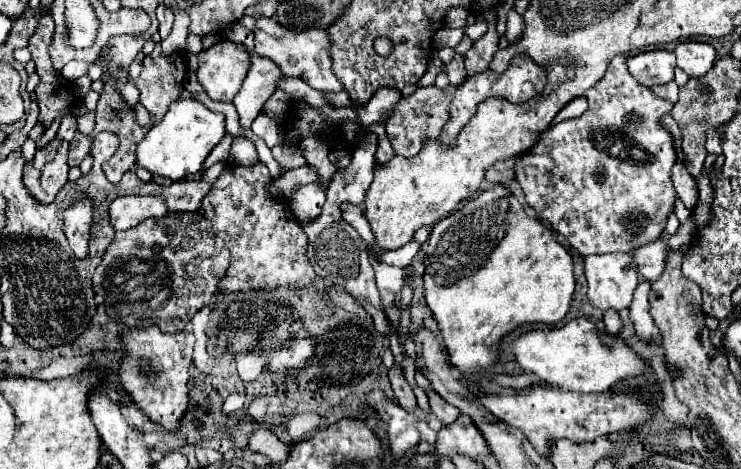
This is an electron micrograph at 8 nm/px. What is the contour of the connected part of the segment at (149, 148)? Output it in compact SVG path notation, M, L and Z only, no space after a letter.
M179 99L169 105L163 121L153 125L153 129L137 145L137 167L147 169L153 175L169 177L181 181L185 175L193 175L201 169L205 157L225 135L225 119L221 113L211 113L203 103L195 99Z

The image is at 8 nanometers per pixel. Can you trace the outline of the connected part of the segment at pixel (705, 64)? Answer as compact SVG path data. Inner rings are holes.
M699 41L677 43L675 55L677 55L677 67L681 67L689 77L703 77L715 65L717 59L715 47Z

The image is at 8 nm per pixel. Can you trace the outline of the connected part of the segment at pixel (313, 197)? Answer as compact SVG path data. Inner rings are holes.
M309 183L309 185L297 187L295 195L291 197L289 207L291 207L295 219L303 225L303 223L309 223L315 217L319 217L323 203L325 203L325 191L321 189L321 185Z

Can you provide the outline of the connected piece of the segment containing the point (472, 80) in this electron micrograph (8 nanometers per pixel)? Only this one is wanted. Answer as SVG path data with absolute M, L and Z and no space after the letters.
M521 55L515 57L513 63L509 65L509 69L505 73L501 73L501 75L495 75L491 69L487 69L487 71L483 71L479 75L467 77L459 85L459 89L455 93L455 99L451 101L451 109L449 109L451 111L451 119L443 127L443 133L439 135L439 141L443 141L445 145L453 145L455 143L455 135L475 115L475 109L477 109L477 105L481 101L485 101L489 97L505 97L505 99L509 99L513 103L523 103L523 101L529 101L531 97L535 97L543 89L543 85L545 85L545 73L543 73L543 69L539 69L531 59L521 57Z

